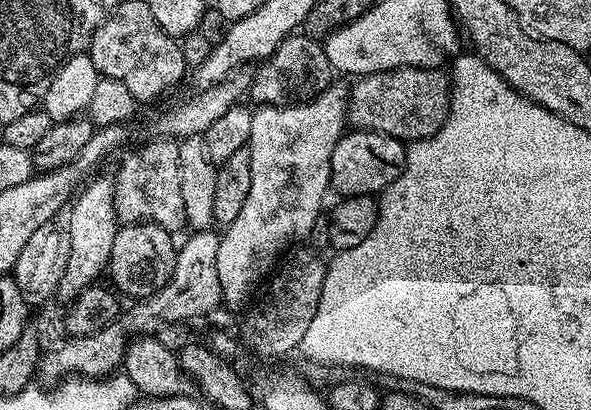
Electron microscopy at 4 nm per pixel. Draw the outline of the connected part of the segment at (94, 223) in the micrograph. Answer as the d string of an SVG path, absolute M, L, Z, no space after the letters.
M107 175L107 177L97 177L93 182L91 181L72 198L67 209L71 255L67 259L63 279L57 288L58 294L62 298L65 296L65 299L76 297L88 285L94 284L100 278L97 277L100 273L102 275L106 272L111 255L111 243L115 243L115 235L119 228L117 212L113 206L113 177Z

